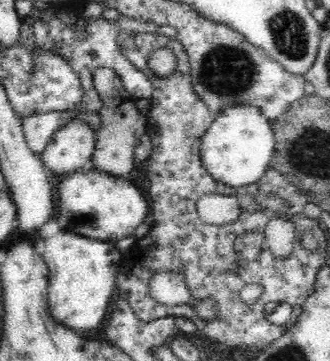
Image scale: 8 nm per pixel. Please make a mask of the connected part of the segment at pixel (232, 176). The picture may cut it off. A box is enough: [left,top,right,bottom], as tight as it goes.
[201,104,275,187]

